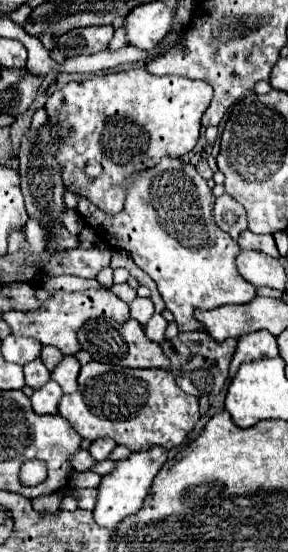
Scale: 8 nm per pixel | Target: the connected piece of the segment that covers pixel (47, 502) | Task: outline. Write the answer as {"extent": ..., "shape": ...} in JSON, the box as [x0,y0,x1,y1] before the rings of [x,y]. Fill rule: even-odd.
{"extent":[32,494,60,514],"shape":[[[48,494],[48,496],[40,496],[32,500],[32,508],[40,514],[48,512],[48,514],[56,514],[60,508],[60,496],[58,494]]]}

